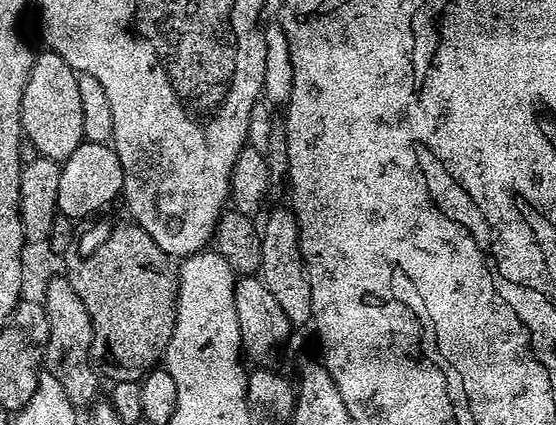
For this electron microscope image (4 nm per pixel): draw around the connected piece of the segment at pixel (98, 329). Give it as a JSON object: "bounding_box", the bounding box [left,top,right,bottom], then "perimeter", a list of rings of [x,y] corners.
{"bounding_box":[65,222,178,381],"perimeter":[[[127,222],[118,224],[94,249],[90,256],[82,260],[78,250],[65,253],[65,275],[70,281],[72,290],[80,294],[80,302],[84,302],[84,310],[92,318],[94,331],[94,347],[97,359],[107,364],[104,376],[107,381],[137,380],[155,367],[165,357],[166,347],[172,338],[172,330],[176,326],[176,310],[178,309],[178,264],[167,252],[160,250],[156,242],[139,224]]]}

